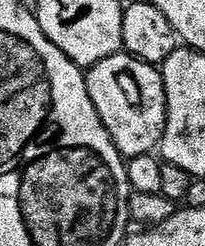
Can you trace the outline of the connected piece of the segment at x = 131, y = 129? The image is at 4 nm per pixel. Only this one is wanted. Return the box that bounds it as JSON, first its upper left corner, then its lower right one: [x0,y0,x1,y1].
[86,52,168,159]

